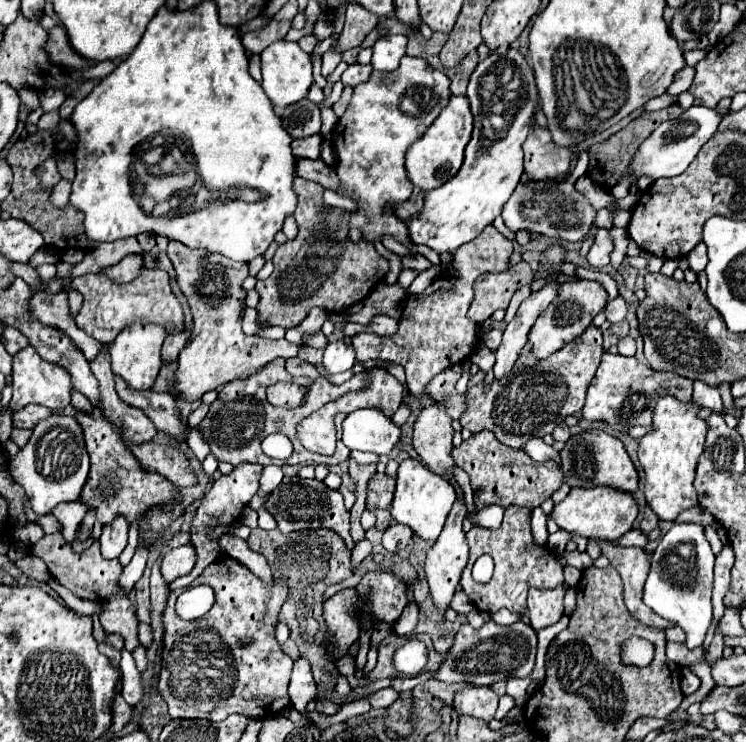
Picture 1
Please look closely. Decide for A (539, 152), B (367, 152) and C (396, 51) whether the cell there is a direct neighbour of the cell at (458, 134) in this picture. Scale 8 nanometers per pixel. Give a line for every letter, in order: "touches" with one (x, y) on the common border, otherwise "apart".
A: apart
B: touches (419, 138)
C: apart

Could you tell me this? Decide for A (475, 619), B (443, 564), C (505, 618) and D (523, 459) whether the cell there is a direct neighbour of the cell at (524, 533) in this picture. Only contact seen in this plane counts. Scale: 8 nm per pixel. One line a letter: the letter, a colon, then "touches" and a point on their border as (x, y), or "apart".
A: touches (482, 610)
B: touches (467, 558)
C: touches (508, 610)
D: touches (518, 506)

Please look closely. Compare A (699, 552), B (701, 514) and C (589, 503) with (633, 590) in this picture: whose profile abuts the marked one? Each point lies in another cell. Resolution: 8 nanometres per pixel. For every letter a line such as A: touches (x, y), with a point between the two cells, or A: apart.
A: touches (648, 605)
B: apart
C: touches (605, 540)

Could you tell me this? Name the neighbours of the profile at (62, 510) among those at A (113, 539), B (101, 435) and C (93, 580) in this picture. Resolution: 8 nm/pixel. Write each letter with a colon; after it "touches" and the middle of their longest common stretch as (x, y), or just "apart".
A: apart
B: touches (84, 504)
C: touches (65, 539)

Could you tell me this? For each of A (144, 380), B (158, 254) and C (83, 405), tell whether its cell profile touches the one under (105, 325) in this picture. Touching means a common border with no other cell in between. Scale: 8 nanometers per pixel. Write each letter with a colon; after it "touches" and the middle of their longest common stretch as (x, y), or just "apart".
A: touches (141, 323)
B: touches (160, 269)
C: apart

